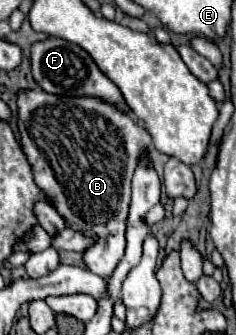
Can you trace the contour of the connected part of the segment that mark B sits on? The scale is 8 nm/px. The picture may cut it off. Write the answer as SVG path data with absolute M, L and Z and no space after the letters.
M19 90L17 128L21 134L21 148L33 168L35 184L63 216L67 228L77 230L93 240L93 244L83 252L83 262L87 268L101 278L109 278L125 252L125 222L131 202L131 180L137 168L137 156L147 152L151 144L149 132L135 124L133 118L121 112L115 104L91 96L61 98L45 90Z

